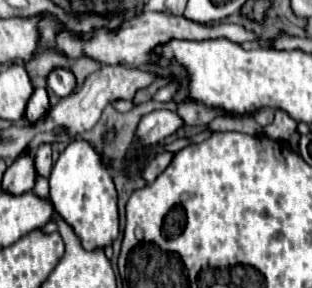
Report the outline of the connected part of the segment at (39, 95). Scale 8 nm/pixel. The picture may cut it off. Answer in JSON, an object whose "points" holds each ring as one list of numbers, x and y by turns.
{"points":[[35,88,29,104,27,104,27,110,25,110,25,118,27,122,33,126,39,118,47,116,51,104,49,104,49,96,47,96,47,90,45,88]]}

